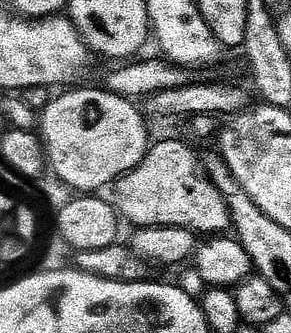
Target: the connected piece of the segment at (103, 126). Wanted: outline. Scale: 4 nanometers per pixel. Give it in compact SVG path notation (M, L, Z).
M73 88L64 91L42 110L44 133L53 172L57 173L72 189L92 195L111 186L144 162L150 148L148 125L136 110L137 102L103 89Z

